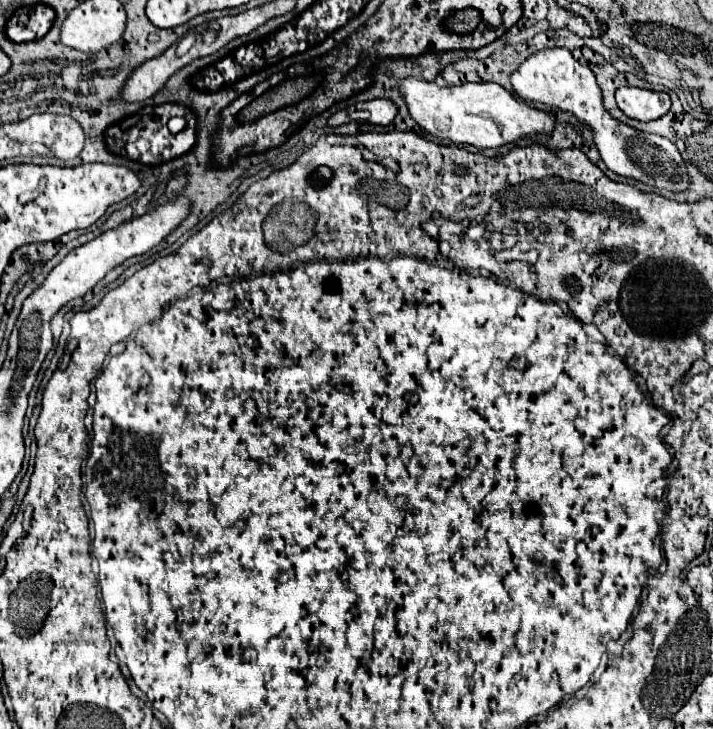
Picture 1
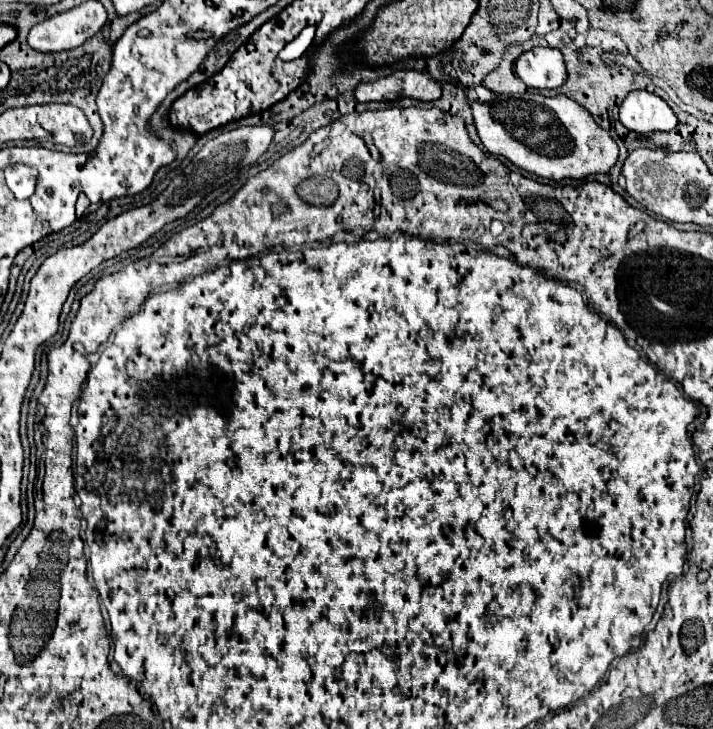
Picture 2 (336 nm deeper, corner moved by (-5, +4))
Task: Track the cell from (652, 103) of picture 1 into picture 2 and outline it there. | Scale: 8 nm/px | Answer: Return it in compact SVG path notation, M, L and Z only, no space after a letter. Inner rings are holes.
M649 91L629 93L619 109L619 119L629 131L641 135L653 131L671 131L677 125L677 117L669 105Z

